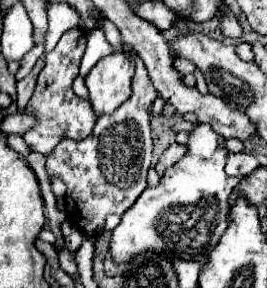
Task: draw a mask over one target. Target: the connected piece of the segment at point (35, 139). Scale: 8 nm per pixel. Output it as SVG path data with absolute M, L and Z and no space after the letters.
M79 27L69 29L57 43L57 47L47 53L45 57L45 67L41 69L37 77L37 87L27 103L27 109L35 115L37 125L33 125L29 131L23 133L23 139L31 151L49 155L59 141L63 139L75 139L81 141L91 135L93 125L97 121L97 115L91 109L91 103L77 97L73 93L73 81L79 75L79 63L87 47L87 33L81 31Z

